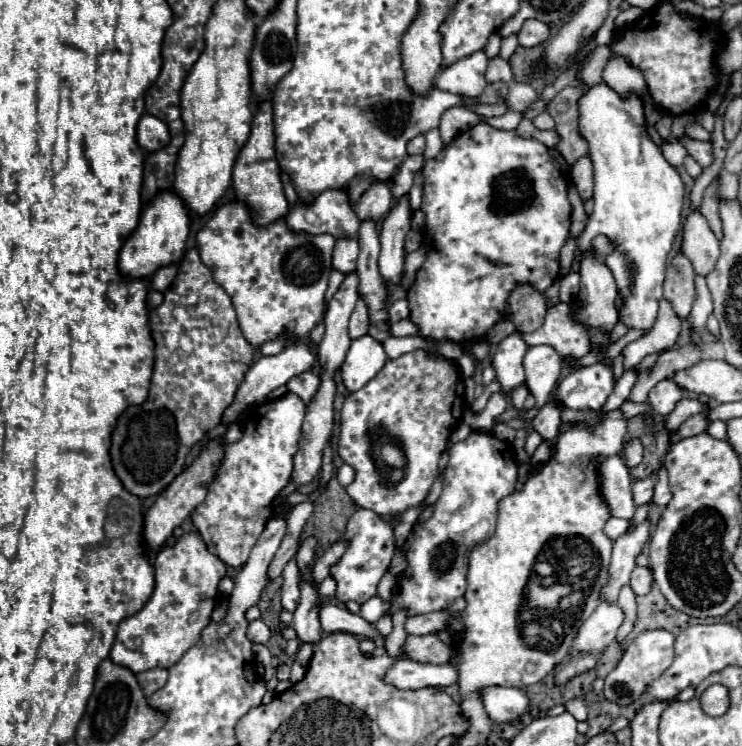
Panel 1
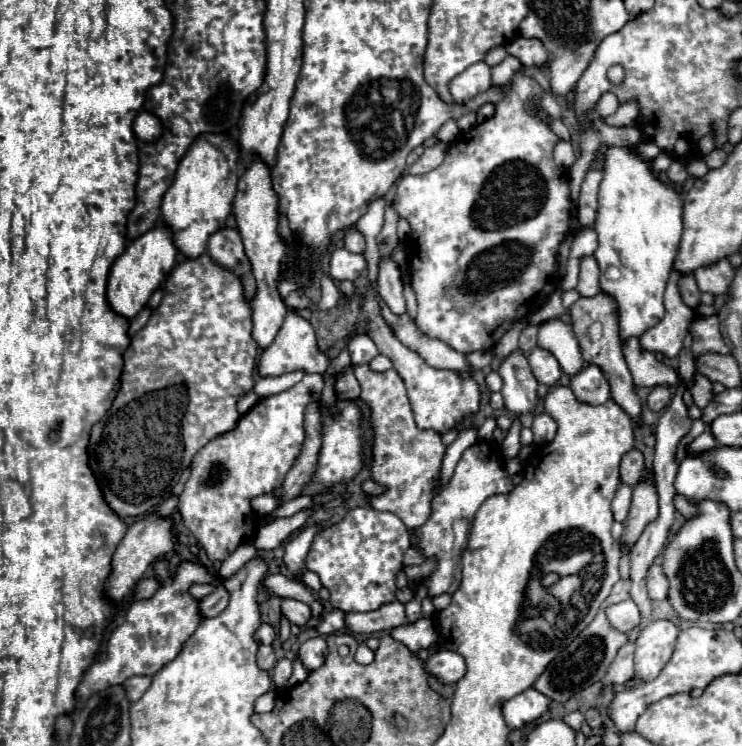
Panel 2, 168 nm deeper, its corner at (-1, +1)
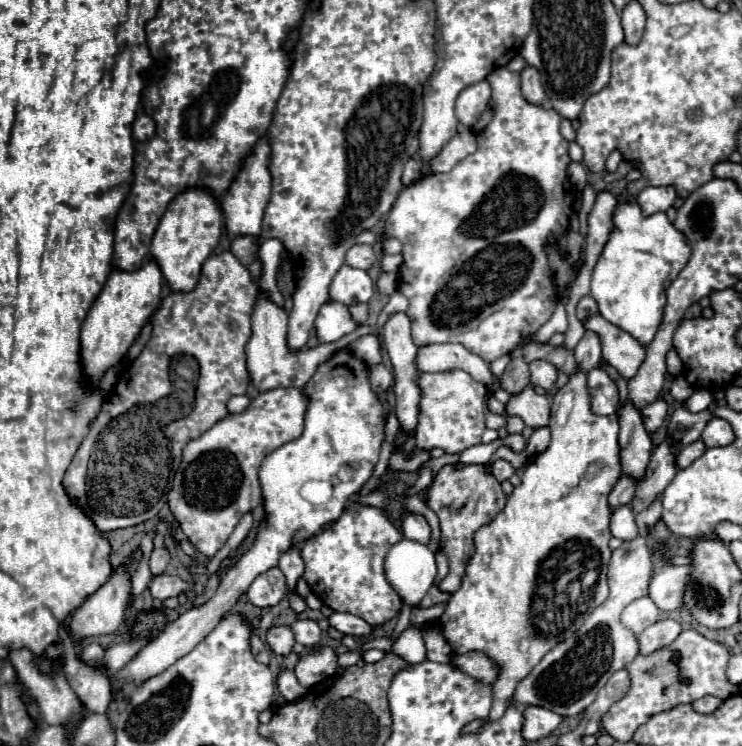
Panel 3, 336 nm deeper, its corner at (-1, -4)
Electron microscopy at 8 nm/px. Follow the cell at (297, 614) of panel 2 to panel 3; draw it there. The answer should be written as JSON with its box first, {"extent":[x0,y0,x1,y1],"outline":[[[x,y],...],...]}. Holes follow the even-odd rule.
{"extent":[290,619,322,647],"outline":[[[296,619],[292,625],[290,625],[294,637],[298,643],[302,643],[304,647],[314,647],[320,643],[322,639],[322,633],[320,633],[320,627],[314,619]]]}

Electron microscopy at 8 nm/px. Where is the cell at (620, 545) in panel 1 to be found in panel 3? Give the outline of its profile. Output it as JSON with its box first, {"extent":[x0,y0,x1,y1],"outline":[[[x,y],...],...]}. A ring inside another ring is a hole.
{"extent":[630,439,676,513],"outline":[[[664,439],[664,443],[654,449],[648,469],[644,473],[644,479],[638,481],[636,485],[636,495],[630,503],[634,513],[640,513],[644,509],[648,509],[656,497],[660,497],[666,489],[666,485],[674,479],[676,475],[676,463],[674,463],[674,455],[672,455],[672,441]]]}

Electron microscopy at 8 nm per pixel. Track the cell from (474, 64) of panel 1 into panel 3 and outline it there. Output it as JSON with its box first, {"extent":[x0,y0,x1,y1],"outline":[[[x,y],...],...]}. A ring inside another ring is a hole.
{"extent":[456,79,490,127],"outline":[[[486,79],[468,85],[456,99],[456,117],[460,123],[472,127],[490,101],[490,83]]]}

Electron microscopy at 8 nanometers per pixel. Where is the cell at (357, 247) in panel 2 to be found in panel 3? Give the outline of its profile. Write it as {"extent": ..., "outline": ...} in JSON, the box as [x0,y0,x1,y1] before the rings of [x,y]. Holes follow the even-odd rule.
{"extent":[346,245,378,271],"outline":[[[354,245],[346,253],[346,263],[356,269],[368,271],[378,261],[378,251],[374,245]]]}

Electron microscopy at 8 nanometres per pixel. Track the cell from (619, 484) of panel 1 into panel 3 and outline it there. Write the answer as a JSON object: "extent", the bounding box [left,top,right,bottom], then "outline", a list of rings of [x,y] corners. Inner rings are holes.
{"extent":[610,505,640,541],"outline":[[[628,505],[618,507],[612,511],[612,521],[610,521],[610,531],[614,537],[622,539],[622,541],[630,541],[634,537],[640,535],[636,523],[634,523],[634,513]]]}

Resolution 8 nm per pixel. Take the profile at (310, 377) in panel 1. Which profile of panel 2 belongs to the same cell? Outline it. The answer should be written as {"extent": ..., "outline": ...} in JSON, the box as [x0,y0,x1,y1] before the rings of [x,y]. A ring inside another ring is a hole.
{"extent":[280,402,320,504],"outline":[[[312,402],[306,408],[304,426],[306,426],[306,440],[304,440],[300,456],[296,458],[290,472],[286,474],[286,480],[282,484],[280,504],[300,496],[304,484],[312,478],[312,474],[316,470],[316,456],[320,450],[320,410],[318,410],[318,402]]]}

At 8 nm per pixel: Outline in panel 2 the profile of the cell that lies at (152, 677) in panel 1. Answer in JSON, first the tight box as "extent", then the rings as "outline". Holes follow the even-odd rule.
{"extent":[122,676,150,702],"outline":[[[132,676],[132,678],[124,680],[122,686],[126,688],[126,698],[130,702],[136,702],[136,700],[142,698],[146,688],[150,686],[150,676]]]}

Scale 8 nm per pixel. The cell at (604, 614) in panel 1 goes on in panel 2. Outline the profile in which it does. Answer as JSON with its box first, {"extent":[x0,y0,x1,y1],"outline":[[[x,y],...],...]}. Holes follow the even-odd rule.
{"extent":[606,600,642,632],"outline":[[[624,600],[620,604],[614,604],[606,610],[606,616],[610,620],[610,624],[614,628],[618,628],[620,632],[630,632],[632,628],[636,628],[642,622],[642,614],[638,612],[638,606],[634,604],[634,600]]]}

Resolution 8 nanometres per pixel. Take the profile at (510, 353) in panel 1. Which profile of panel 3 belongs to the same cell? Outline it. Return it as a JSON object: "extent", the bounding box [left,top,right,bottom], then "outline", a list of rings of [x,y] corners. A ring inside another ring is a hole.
{"extent":[506,387,550,429],"outline":[[[524,387],[506,403],[506,413],[520,417],[528,427],[538,429],[550,421],[550,399],[538,395],[532,387]]]}

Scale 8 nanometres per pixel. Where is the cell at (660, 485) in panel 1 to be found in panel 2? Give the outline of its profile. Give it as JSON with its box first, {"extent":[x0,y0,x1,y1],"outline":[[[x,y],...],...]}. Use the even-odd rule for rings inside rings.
{"extent":[674,496,698,518],"outline":[[[676,496],[676,498],[674,498],[674,506],[676,506],[676,510],[678,510],[684,518],[694,518],[694,516],[698,516],[698,508],[696,508],[694,504],[690,504],[684,496]]]}

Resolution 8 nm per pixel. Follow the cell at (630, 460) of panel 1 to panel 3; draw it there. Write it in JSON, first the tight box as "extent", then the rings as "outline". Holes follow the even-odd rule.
{"extent":[608,475,636,509],"outline":[[[622,475],[608,495],[610,507],[616,509],[618,505],[628,505],[634,497],[634,491],[636,491],[636,479],[630,475]]]}

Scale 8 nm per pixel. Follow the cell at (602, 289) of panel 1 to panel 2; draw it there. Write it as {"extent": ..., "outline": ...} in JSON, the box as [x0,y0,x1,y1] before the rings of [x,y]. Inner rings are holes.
{"extent":[570,292,642,426],"outline":[[[602,292],[594,298],[580,298],[570,308],[570,314],[572,314],[572,322],[574,322],[572,330],[576,332],[584,360],[602,368],[602,372],[604,372],[604,376],[606,376],[606,380],[610,382],[610,388],[612,388],[612,400],[630,416],[630,420],[636,426],[642,426],[642,404],[636,396],[630,370],[628,370],[624,356],[622,356],[622,344],[620,344],[620,336],[618,336],[618,320],[616,320],[614,300],[606,294],[602,294]]]}

